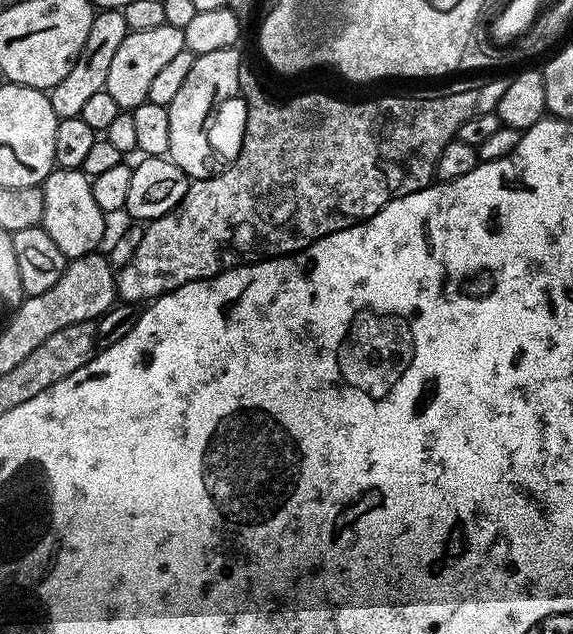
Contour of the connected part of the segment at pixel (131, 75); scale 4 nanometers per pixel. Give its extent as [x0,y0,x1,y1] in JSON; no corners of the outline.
[104,26,185,112]

